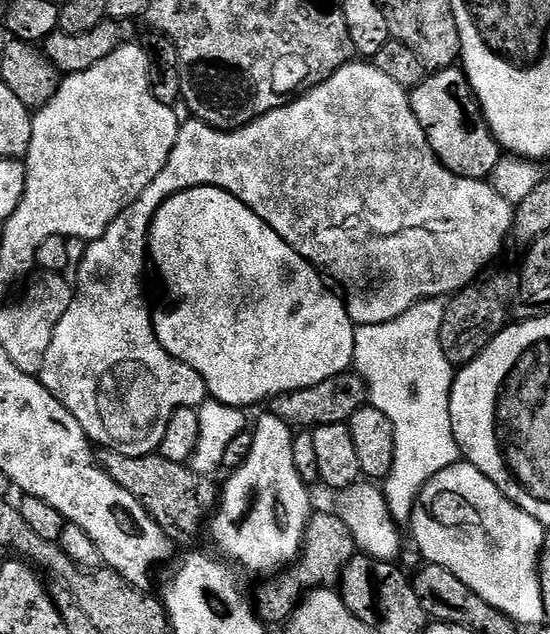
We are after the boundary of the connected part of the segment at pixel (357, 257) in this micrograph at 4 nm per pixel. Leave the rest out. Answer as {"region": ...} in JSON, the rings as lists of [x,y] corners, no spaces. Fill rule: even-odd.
{"region":[[[353,62],[342,66],[330,78],[309,87],[299,98],[293,99],[283,108],[266,114],[261,120],[247,124],[245,128],[223,132],[212,128],[209,124],[203,124],[198,119],[185,119],[180,125],[180,133],[174,142],[174,150],[170,150],[170,158],[166,158],[166,166],[162,166],[162,174],[158,174],[158,178],[154,178],[154,182],[150,182],[150,186],[146,186],[146,190],[142,190],[142,194],[138,194],[136,201],[126,211],[118,214],[118,218],[114,218],[114,222],[110,222],[110,226],[106,230],[106,234],[102,234],[102,238],[91,241],[85,247],[88,249],[84,252],[80,273],[77,274],[76,280],[74,279],[72,300],[68,303],[66,314],[62,314],[62,318],[54,330],[50,350],[46,350],[44,365],[38,378],[46,386],[46,390],[50,390],[50,394],[54,394],[54,398],[58,398],[58,402],[62,402],[62,406],[66,406],[66,410],[70,410],[70,414],[74,414],[74,418],[78,418],[82,430],[88,435],[93,445],[130,458],[153,455],[159,449],[162,434],[166,432],[166,422],[170,420],[174,410],[179,408],[199,409],[200,405],[209,399],[208,387],[206,382],[202,382],[202,374],[198,374],[198,370],[186,366],[186,362],[171,356],[162,346],[162,342],[158,342],[156,331],[152,325],[152,308],[144,301],[144,288],[140,285],[140,279],[144,276],[144,263],[147,265],[150,260],[148,235],[152,233],[152,220],[158,214],[160,207],[174,194],[185,192],[191,188],[221,188],[234,194],[234,198],[238,198],[246,206],[250,206],[250,210],[254,210],[254,214],[258,214],[258,218],[262,218],[262,222],[269,224],[303,260],[310,261],[317,272],[327,277],[337,289],[341,288],[339,291],[342,293],[346,310],[350,314],[353,324],[357,326],[390,322],[422,300],[451,297],[461,288],[466,288],[473,283],[481,275],[479,272],[503,250],[504,243],[509,243],[512,235],[513,204],[506,202],[506,198],[502,198],[502,194],[498,194],[498,190],[494,190],[491,183],[462,178],[458,174],[446,170],[446,166],[442,166],[442,162],[434,154],[418,118],[414,118],[412,101],[406,89],[398,86],[398,82],[392,81],[387,74],[382,74],[382,70],[378,70],[375,63],[360,63],[364,64]]]}

